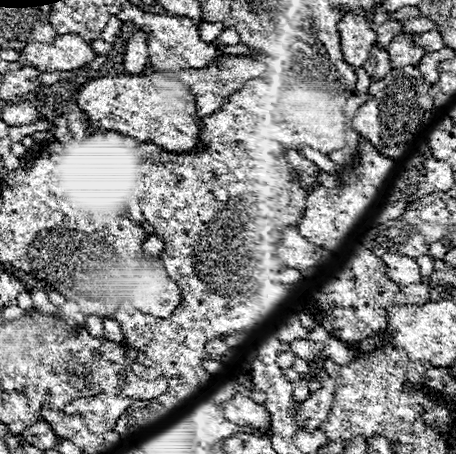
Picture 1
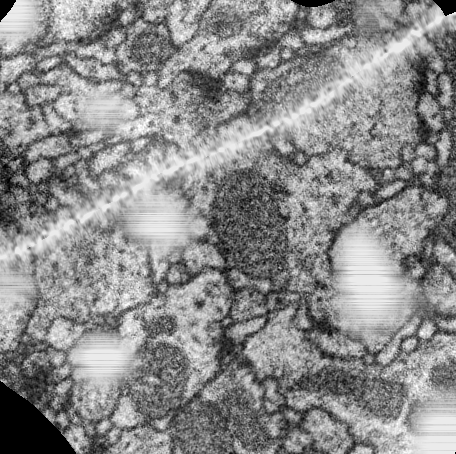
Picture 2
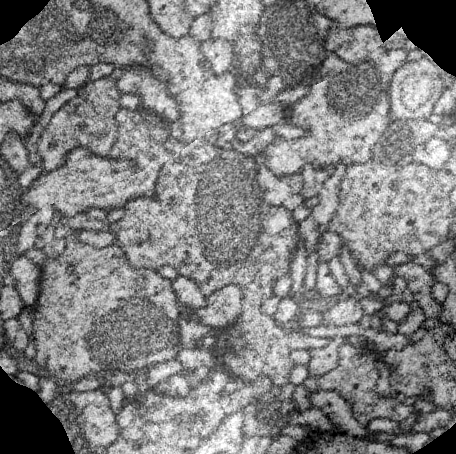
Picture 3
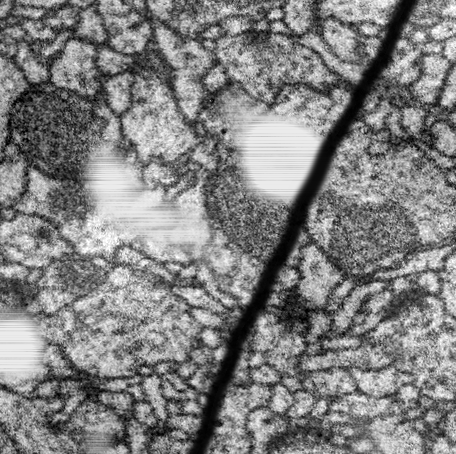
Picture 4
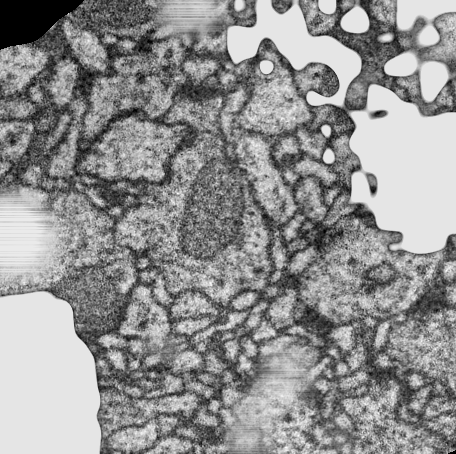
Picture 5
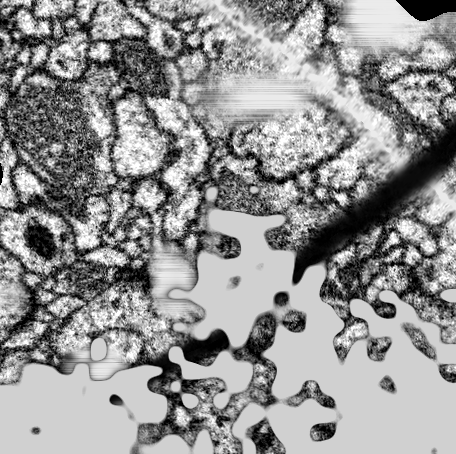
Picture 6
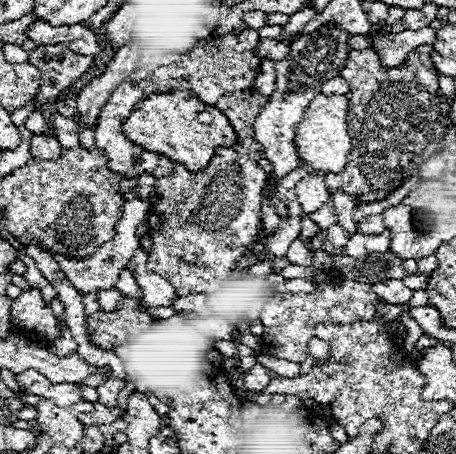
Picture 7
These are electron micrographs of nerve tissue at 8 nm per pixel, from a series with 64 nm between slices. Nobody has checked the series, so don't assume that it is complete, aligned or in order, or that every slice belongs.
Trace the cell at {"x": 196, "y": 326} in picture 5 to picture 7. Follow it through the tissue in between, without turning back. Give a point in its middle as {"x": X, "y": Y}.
{"x": 127, "y": 285}

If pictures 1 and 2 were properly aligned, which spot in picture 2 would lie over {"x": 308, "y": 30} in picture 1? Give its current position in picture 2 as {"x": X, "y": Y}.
{"x": 352, "y": 397}

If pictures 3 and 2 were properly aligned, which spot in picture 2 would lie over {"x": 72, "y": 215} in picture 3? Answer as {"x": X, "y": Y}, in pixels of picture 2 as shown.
{"x": 403, "y": 187}

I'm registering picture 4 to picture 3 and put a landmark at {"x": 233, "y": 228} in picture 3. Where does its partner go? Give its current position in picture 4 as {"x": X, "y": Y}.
{"x": 261, "y": 237}

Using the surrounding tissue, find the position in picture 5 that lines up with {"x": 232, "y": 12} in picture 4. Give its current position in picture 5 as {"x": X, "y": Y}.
{"x": 152, "y": 21}

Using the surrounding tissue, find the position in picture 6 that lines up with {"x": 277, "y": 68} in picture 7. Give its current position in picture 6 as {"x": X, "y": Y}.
{"x": 181, "y": 74}

